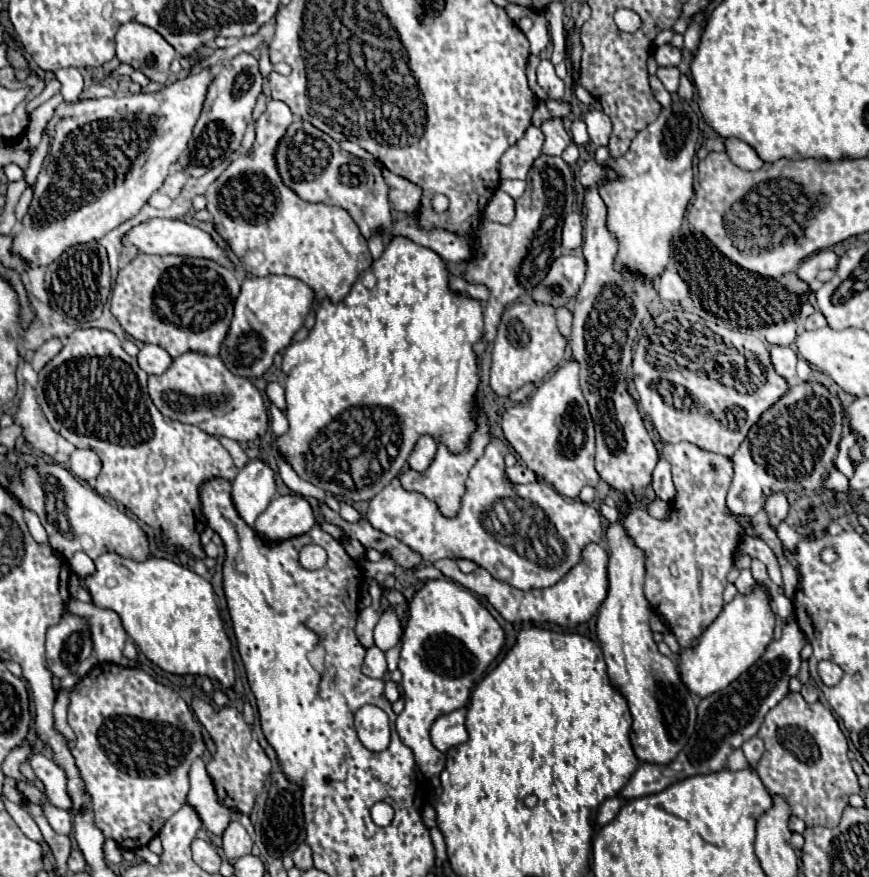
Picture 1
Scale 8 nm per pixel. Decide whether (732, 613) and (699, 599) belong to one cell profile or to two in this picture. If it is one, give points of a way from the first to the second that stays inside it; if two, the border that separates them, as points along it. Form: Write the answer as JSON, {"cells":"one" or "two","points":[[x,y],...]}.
{"cells":"two","points":[[681,650],[691,649],[697,645],[702,633],[718,618],[725,603]]}

